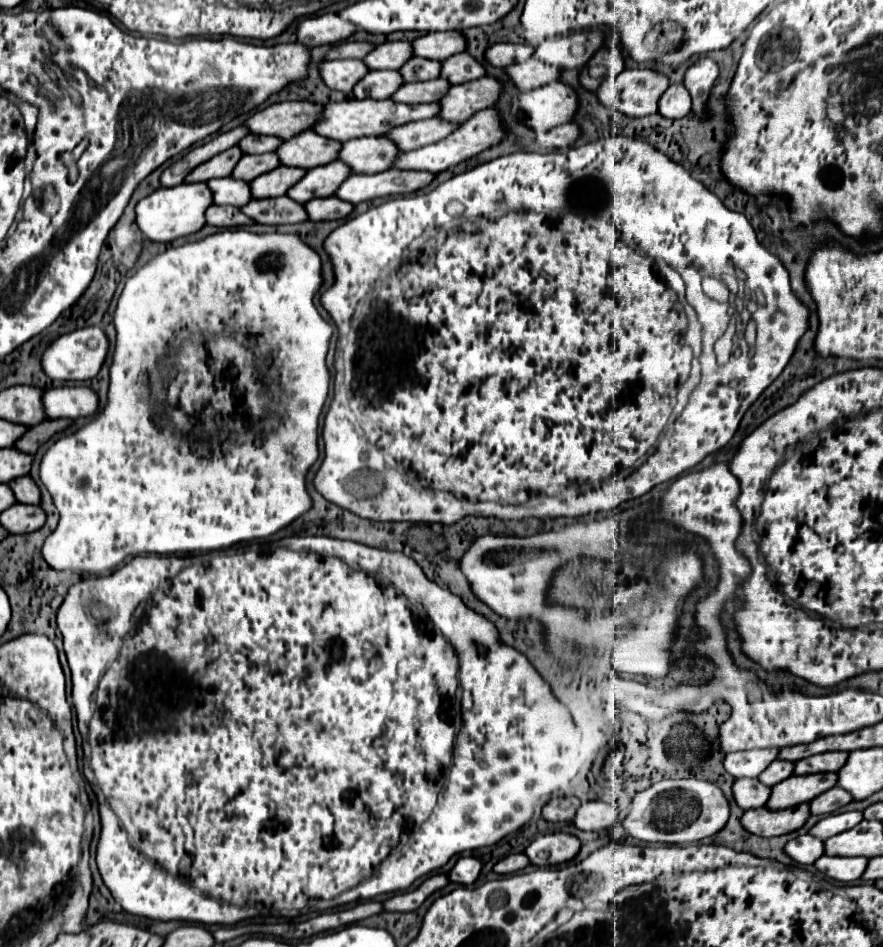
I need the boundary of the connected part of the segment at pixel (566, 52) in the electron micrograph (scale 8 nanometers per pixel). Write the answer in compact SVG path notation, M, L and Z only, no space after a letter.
M598 30L576 32L570 36L544 40L536 48L536 56L546 64L560 64L564 70L582 68L592 58L592 54L602 46L602 42L604 36Z

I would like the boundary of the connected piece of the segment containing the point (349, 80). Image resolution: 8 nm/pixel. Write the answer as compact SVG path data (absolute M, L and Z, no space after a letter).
M328 60L320 64L318 72L328 88L350 94L354 84L368 72L368 66L362 60Z

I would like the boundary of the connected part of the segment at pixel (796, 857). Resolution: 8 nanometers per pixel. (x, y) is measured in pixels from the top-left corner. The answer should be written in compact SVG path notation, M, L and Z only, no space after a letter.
M810 834L798 836L790 842L786 842L784 854L790 856L798 864L814 864L816 858L820 858L824 854L824 842Z

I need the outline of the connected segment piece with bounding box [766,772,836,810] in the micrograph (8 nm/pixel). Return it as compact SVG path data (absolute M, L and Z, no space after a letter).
M822 772L812 776L790 776L788 780L782 780L772 788L772 796L768 798L766 808L782 810L802 802L810 802L812 798L816 798L818 794L826 792L832 786L836 786L834 772Z

